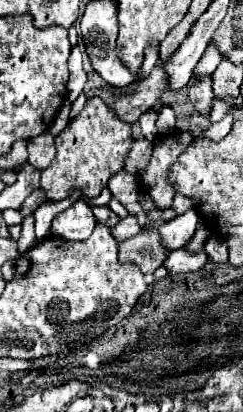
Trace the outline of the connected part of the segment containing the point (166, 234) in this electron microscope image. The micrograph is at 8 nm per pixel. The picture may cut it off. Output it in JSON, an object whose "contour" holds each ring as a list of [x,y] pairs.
{"contour":[[[194,209],[162,223],[158,227],[162,247],[164,249],[182,249],[184,243],[188,243],[188,239],[194,235],[196,223],[198,223],[198,213]]]}

